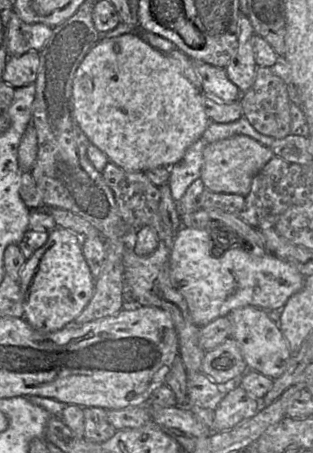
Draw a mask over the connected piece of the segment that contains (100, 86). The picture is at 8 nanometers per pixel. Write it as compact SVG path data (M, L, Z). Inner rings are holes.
M136 32L113 38L100 38L78 66L72 87L73 116L91 144L106 154L109 161L130 172L145 172L157 167L171 167L179 162L187 148L196 142L210 123L203 105L203 91L196 88L166 54L153 48Z

